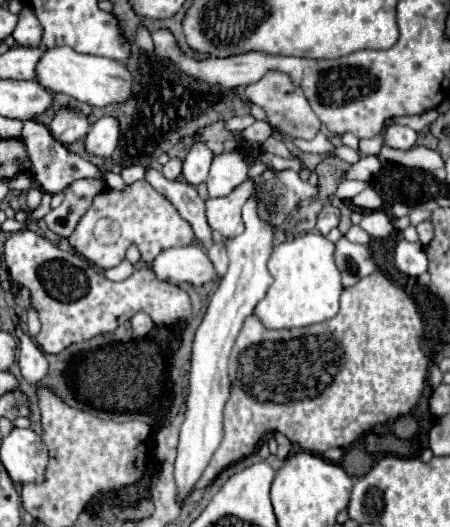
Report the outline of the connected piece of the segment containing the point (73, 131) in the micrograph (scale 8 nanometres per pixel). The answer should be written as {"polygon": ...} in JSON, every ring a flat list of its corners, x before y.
{"polygon":[[61,108,59,112,55,112,53,122,49,124,51,136,63,146,69,146,69,144,83,140,87,136,87,130,89,130,87,118,77,114,71,108]]}

